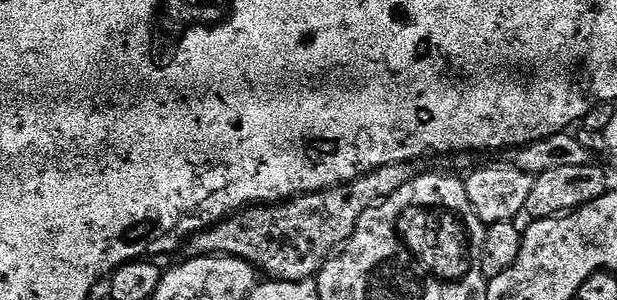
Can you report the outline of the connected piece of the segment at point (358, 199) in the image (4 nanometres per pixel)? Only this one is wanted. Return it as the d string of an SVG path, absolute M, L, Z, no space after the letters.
M387 164L376 166L365 171L361 176L346 182L327 186L323 190L308 190L295 194L292 198L271 202L269 204L251 204L229 216L217 221L213 226L197 231L189 239L191 255L207 252L235 254L238 258L248 260L259 271L271 279L281 279L284 282L296 282L317 275L324 260L341 246L346 237L356 228L356 220L364 208L373 206L379 198L388 196L400 184L407 182L412 176L406 164Z

